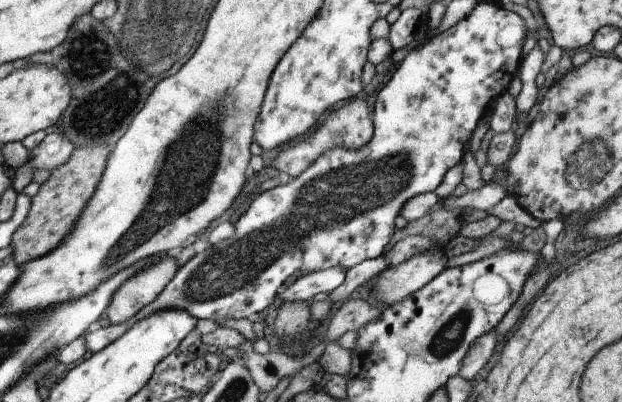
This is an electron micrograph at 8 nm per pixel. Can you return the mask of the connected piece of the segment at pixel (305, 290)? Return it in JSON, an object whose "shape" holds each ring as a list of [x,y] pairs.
{"shape":[[[334,267],[314,271],[307,269],[306,274],[296,280],[279,293],[280,300],[284,303],[307,301],[316,296],[318,292],[329,293],[334,290],[346,276],[345,269]]]}

